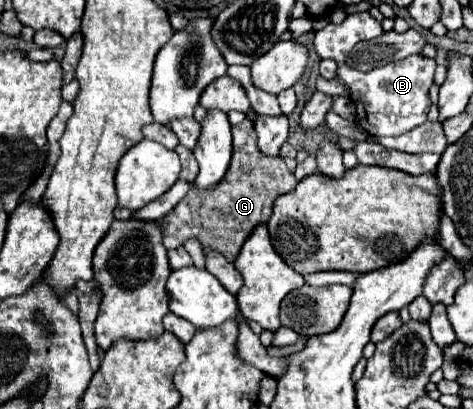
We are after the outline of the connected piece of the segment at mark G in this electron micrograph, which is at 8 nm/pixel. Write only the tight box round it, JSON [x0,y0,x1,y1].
[160,120,298,262]

